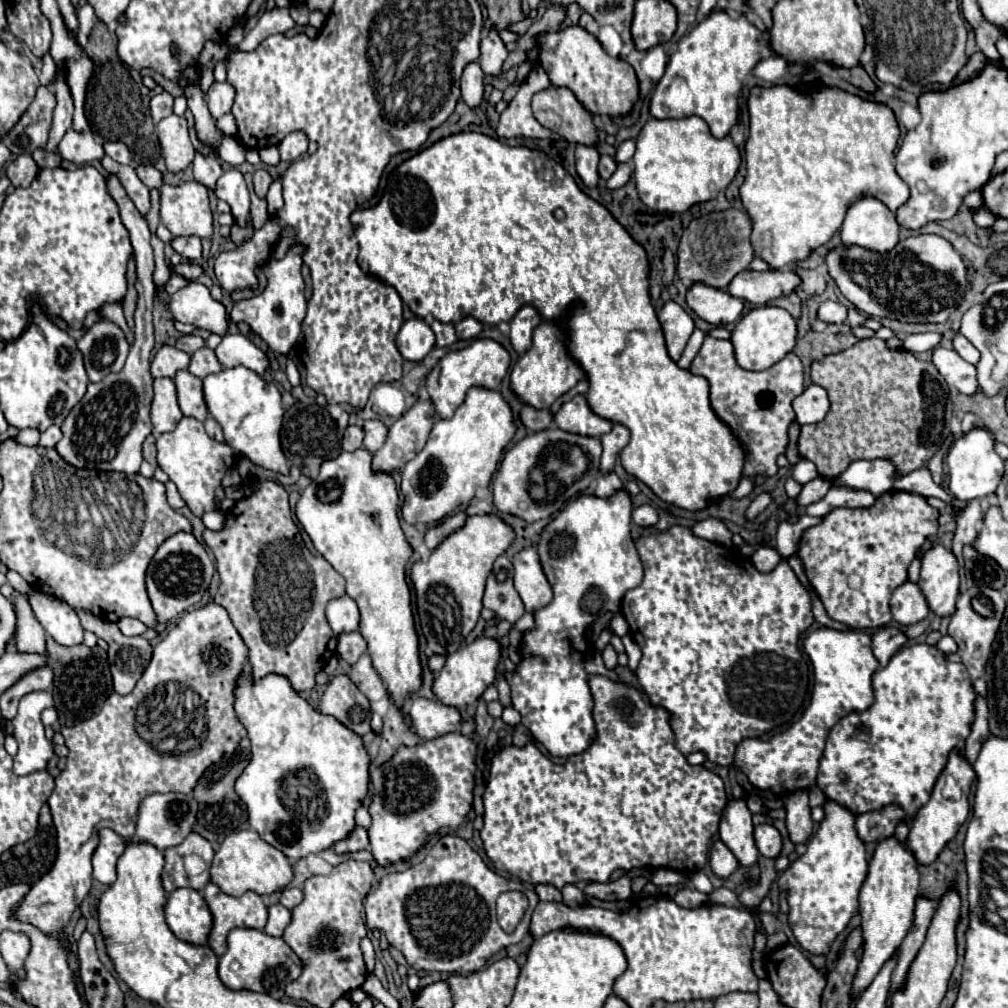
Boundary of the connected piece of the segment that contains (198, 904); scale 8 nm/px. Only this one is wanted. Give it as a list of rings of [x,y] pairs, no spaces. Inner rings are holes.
[[[175,889],[173,893],[169,893],[165,919],[169,929],[181,941],[207,945],[209,931],[213,927],[213,915],[199,891]]]

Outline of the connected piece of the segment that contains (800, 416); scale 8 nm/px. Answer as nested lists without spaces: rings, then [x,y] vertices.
[[[811,383],[801,395],[797,395],[797,399],[793,399],[793,409],[795,409],[795,421],[799,425],[819,423],[829,411],[827,391],[821,385]]]

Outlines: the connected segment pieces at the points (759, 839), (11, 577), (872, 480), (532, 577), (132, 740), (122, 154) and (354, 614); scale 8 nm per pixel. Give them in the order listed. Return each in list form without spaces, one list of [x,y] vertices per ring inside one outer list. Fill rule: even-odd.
[[[771,823],[755,827],[755,845],[763,857],[777,857],[781,851],[781,835]]]
[[[8,570],[6,577],[16,591],[22,594],[27,594],[30,591],[30,585],[17,572]]]
[[[871,459],[871,461],[853,461],[847,471],[837,477],[839,485],[853,489],[867,489],[875,497],[881,497],[887,491],[893,491],[897,479],[897,467],[891,459]]]
[[[529,547],[517,553],[513,559],[513,565],[515,565],[513,581],[515,581],[517,593],[525,603],[525,611],[535,613],[541,607],[549,605],[553,599],[553,591],[541,569],[535,547]]]
[[[203,605],[199,609],[187,611],[181,621],[169,631],[169,635],[153,647],[153,657],[149,667],[143,671],[141,679],[137,681],[135,689],[129,695],[117,695],[111,693],[105,701],[103,709],[93,715],[87,721],[77,723],[75,727],[61,729],[65,737],[65,745],[69,749],[67,755],[67,767],[61,771],[61,775],[55,779],[55,791],[49,797],[49,807],[53,815],[53,825],[57,829],[57,859],[53,867],[29,887],[29,895],[25,895],[25,903],[13,911],[17,919],[25,919],[25,923],[33,923],[39,931],[45,931],[45,935],[57,935],[57,941],[61,947],[65,947],[67,963],[71,967],[75,987],[81,995],[85,995],[85,989],[81,987],[81,975],[79,975],[79,961],[77,953],[71,947],[71,941],[67,939],[67,925],[71,921],[73,911],[81,905],[81,901],[87,897],[93,881],[93,853],[99,843],[99,831],[103,827],[113,829],[123,839],[131,839],[137,823],[137,811],[141,805],[141,799],[145,799],[151,793],[193,793],[193,787],[197,779],[205,773],[205,769],[217,759],[221,759],[225,753],[233,753],[239,745],[239,741],[247,735],[245,727],[239,723],[233,711],[233,687],[237,677],[245,671],[247,663],[247,647],[243,639],[239,637],[237,629],[233,627],[227,611],[221,605]],[[213,647],[225,647],[229,651],[229,663],[213,663],[209,659],[209,651]],[[183,695],[199,695],[205,713],[197,717],[199,707],[191,707],[189,719],[187,709],[183,703]],[[195,717],[197,733],[191,733],[191,721]]]
[[[109,141],[109,143],[105,143],[103,147],[105,147],[105,153],[107,153],[113,161],[117,161],[117,163],[121,163],[121,165],[131,165],[131,153],[129,153],[129,149],[125,147],[125,143],[121,143],[121,141]]]
[[[349,595],[329,601],[325,615],[337,637],[341,633],[351,633],[351,631],[359,629],[359,609]]]

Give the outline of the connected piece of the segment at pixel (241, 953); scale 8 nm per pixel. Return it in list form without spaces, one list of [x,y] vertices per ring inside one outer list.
[[[243,927],[229,933],[227,945],[227,953],[219,959],[219,977],[229,989],[249,989],[281,999],[285,987],[301,975],[301,959],[281,937],[271,937],[265,931]]]

